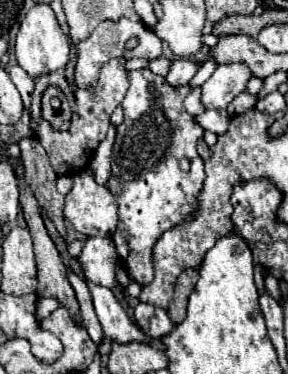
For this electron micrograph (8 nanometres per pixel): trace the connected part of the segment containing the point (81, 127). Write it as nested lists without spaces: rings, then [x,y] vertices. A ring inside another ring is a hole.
[[[117,57],[117,59],[107,61],[101,67],[99,83],[91,91],[77,89],[75,95],[73,95],[73,91],[69,89],[67,81],[65,81],[63,69],[55,71],[51,75],[45,75],[45,77],[35,79],[35,91],[33,91],[33,103],[31,103],[31,117],[35,121],[39,121],[37,139],[41,141],[43,149],[47,151],[49,161],[51,161],[53,169],[57,171],[57,175],[65,175],[65,173],[73,171],[73,167],[67,165],[67,161],[79,161],[79,169],[83,169],[87,165],[87,161],[91,159],[91,155],[97,149],[97,145],[105,139],[107,127],[109,127],[109,117],[115,111],[115,107],[123,101],[127,89],[129,89],[129,79],[127,79],[127,69],[125,69],[125,57]],[[45,83],[51,83],[53,87],[59,87],[65,93],[65,97],[69,99],[69,105],[73,109],[73,117],[71,117],[69,129],[65,129],[65,131],[55,131],[51,127],[51,123],[39,115],[41,113],[41,97],[43,97],[43,91],[45,91]]]

